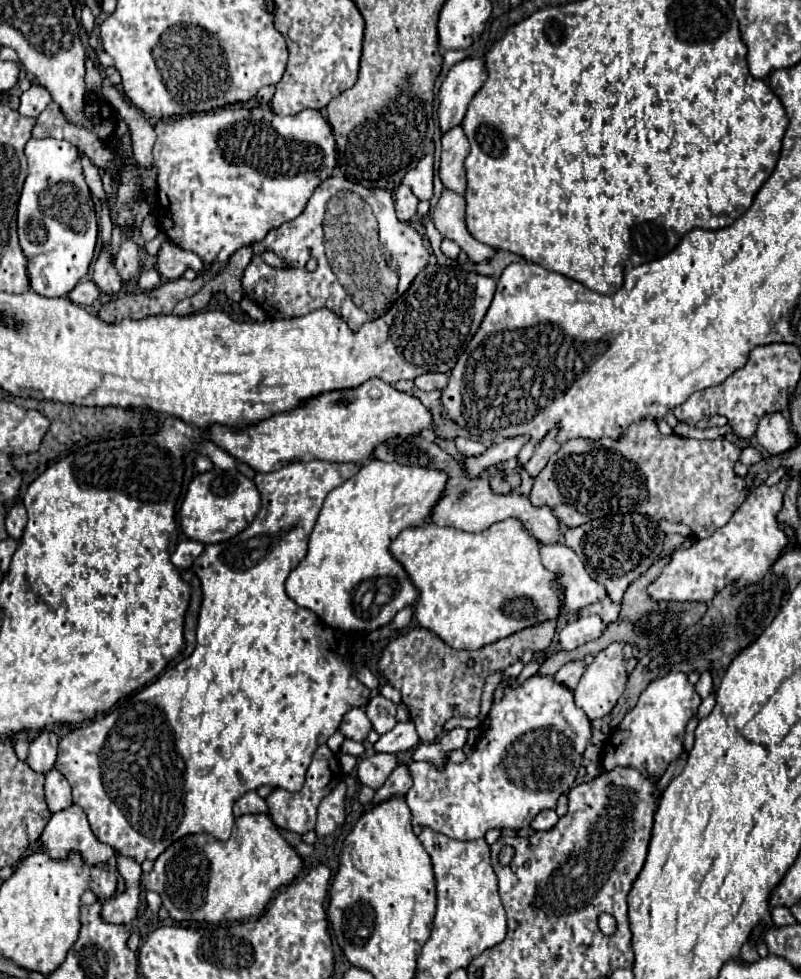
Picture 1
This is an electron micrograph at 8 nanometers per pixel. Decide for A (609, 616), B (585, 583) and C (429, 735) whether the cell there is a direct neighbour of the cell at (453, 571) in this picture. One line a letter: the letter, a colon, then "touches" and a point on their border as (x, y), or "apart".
A: apart
B: touches (557, 573)
C: touches (488, 643)

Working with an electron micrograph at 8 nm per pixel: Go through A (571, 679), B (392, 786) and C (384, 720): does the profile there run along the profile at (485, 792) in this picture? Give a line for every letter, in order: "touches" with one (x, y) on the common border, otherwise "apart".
A: touches (561, 684)
B: touches (411, 777)
C: apart

